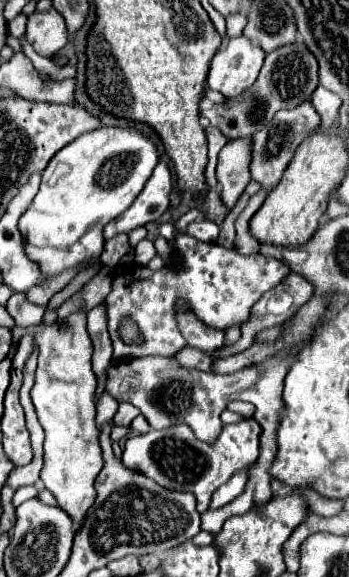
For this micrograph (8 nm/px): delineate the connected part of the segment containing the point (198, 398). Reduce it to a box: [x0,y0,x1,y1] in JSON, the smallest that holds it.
[106,343,304,535]

